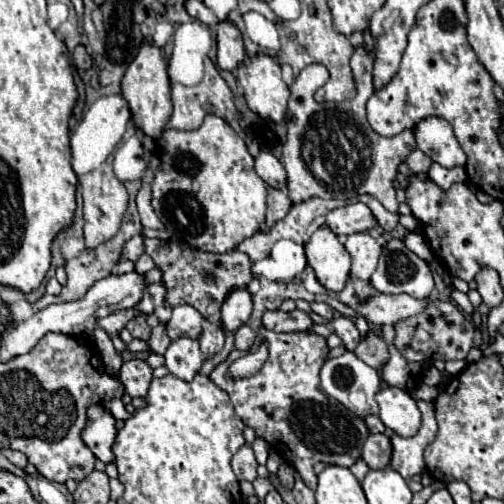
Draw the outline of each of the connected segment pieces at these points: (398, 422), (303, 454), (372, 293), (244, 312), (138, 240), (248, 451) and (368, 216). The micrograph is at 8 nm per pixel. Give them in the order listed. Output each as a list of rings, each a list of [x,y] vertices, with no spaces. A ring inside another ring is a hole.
[[[384,387],[376,393],[380,419],[386,427],[402,437],[412,437],[420,425],[420,409],[416,401],[398,387]]]
[[[260,327],[256,333],[256,341],[254,347],[266,339],[268,341],[268,361],[264,363],[264,367],[246,379],[230,379],[228,375],[228,367],[232,365],[232,361],[236,361],[238,357],[242,357],[242,351],[232,351],[226,361],[222,361],[212,373],[210,379],[224,389],[230,395],[230,403],[234,405],[236,415],[244,421],[246,427],[252,427],[256,431],[258,437],[266,439],[272,449],[276,449],[288,463],[294,465],[294,469],[300,473],[302,481],[314,491],[316,489],[316,473],[314,473],[314,465],[316,463],[326,463],[326,465],[340,465],[340,467],[352,467],[362,453],[362,445],[368,437],[368,427],[364,423],[364,419],[356,417],[354,413],[350,413],[344,405],[340,405],[338,401],[334,401],[332,397],[328,397],[322,389],[320,389],[320,367],[328,357],[328,343],[326,337],[316,335],[312,331],[302,331],[302,333],[274,333],[266,327]]]
[[[350,277],[346,287],[334,293],[336,299],[350,305],[356,313],[364,315],[374,325],[394,325],[414,313],[420,313],[426,301],[418,301],[410,295],[386,295],[372,287],[370,281]]]
[[[232,289],[222,303],[222,323],[226,329],[236,331],[248,321],[252,313],[252,295],[248,289]]]
[[[138,235],[138,237],[132,237],[132,239],[124,245],[122,257],[124,257],[124,259],[130,259],[130,261],[136,261],[142,253],[144,253],[144,237]]]
[[[244,445],[234,457],[232,457],[232,469],[238,477],[238,481],[254,481],[258,475],[256,475],[256,459],[254,459],[254,453],[252,453],[252,447],[250,445]]]
[[[350,203],[346,207],[334,209],[326,215],[324,221],[338,237],[346,237],[350,233],[364,233],[378,227],[376,217],[372,215],[370,207],[364,203]]]

